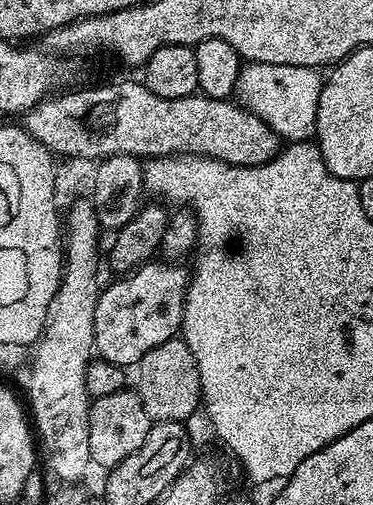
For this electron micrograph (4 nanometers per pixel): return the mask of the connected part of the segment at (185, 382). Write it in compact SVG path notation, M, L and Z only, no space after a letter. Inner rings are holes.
M178 336L151 348L151 352L135 363L135 370L137 395L143 404L143 412L147 412L153 422L185 422L196 410L198 413L203 402L199 368L184 338Z

